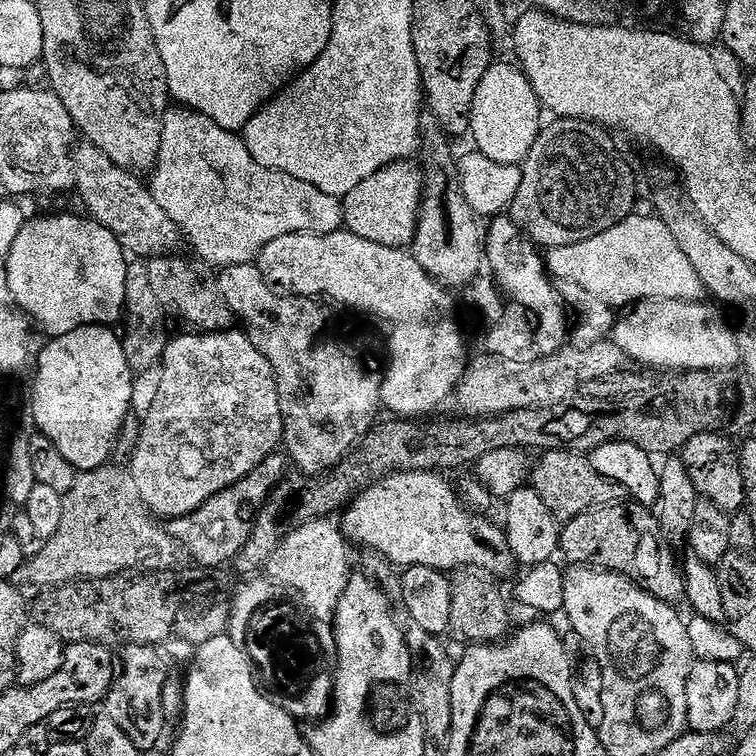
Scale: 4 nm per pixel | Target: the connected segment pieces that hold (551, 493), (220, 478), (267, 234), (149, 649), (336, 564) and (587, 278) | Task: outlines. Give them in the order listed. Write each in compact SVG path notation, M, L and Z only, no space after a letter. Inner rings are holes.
M548 450L536 465L530 468L530 487L546 502L546 510L561 522L573 520L591 508L601 508L604 504L619 504L629 499L629 494L618 482L598 474L587 455L567 450Z
M221 330L219 332L205 332L203 334L188 334L192 336L176 336L167 341L164 346L164 355L162 357L162 367L158 375L161 378L161 385L158 394L155 395L154 406L150 412L142 417L140 425L140 441L138 450L132 455L130 471L135 484L138 485L138 494L142 494L142 502L148 508L148 511L157 517L171 518L173 516L185 516L194 510L198 510L214 494L234 486L242 478L254 470L271 452L277 451L281 447L284 439L284 422L282 410L279 409L278 390L275 386L276 376L272 372L271 364L262 353L254 346L254 342L243 331Z
M183 106L169 107L164 116L164 125L162 126L162 138L160 139L160 149L156 158L156 167L151 169L152 184L150 191L154 202L170 214L170 218L180 227L181 233L192 243L192 248L208 264L213 264L216 270L232 267L235 264L251 264L259 257L260 252L274 238L282 238L286 234L298 234L299 232L313 232L314 234L330 234L331 232L341 231L344 223L344 206L337 197L330 194L322 194L310 182L302 182L298 178L290 178L290 174L282 174L278 170L270 170L262 166L250 154L250 150L245 146L243 139L235 132L227 132L222 126L218 126L210 118L206 118L200 112L194 112L191 108Z
M130 644L123 649L122 667L112 681L112 689L102 701L103 711L123 732L142 754L148 754L151 748L160 744L164 736L164 707L162 706L162 690L170 678L169 661L159 647L150 644Z
M325 518L297 525L287 531L264 569L267 579L273 584L286 590L290 588L300 594L308 614L327 616L331 620L350 575L347 539L343 531L332 522Z
M633 214L627 216L622 222L618 222L618 226L610 226L610 230L606 230L602 234L598 234L594 238L586 238L586 242L578 242L571 244L565 248L549 248L546 252L546 268L549 273L557 281L577 284L582 286L582 290L586 290L586 294L590 294L594 298L598 298L601 305L609 304L612 308L627 309L629 306L638 304L642 300L695 300L699 301L705 295L704 284L698 278L698 274L694 270L694 266L690 266L690 258L686 258L686 254L682 254L682 246L678 246L678 242L674 242L674 234L670 234L670 230L665 226L663 220L652 216L639 216Z

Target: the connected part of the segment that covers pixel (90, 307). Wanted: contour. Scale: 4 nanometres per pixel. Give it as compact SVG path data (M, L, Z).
M83 215L81 216L44 216L41 220L29 219L25 223L22 234L18 234L18 238L15 239L14 246L10 246L10 254L6 258L8 282L10 284L10 290L18 302L18 306L23 310L25 316L31 318L35 323L37 320L40 323L41 330L48 332L47 335L49 337L61 336L67 332L73 332L79 328L86 327L87 324L99 324L101 326L115 325L115 320L118 319L119 321L122 313L125 311L126 274L130 263L129 257L126 255L122 245L118 242L118 238L114 238L114 234L110 234L110 230L106 230L106 226L102 226L96 220L85 218Z

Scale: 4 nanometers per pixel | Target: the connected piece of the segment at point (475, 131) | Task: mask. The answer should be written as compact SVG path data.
M494 62L488 68L486 74L482 76L482 81L478 84L474 94L474 102L471 106L471 126L469 135L473 139L475 149L480 151L484 156L488 156L494 162L500 162L508 165L521 165L525 157L528 156L533 148L534 142L537 140L542 121L540 121L540 112L542 113L542 105L537 95L534 94L533 87L524 76L523 71L510 64L500 64Z

